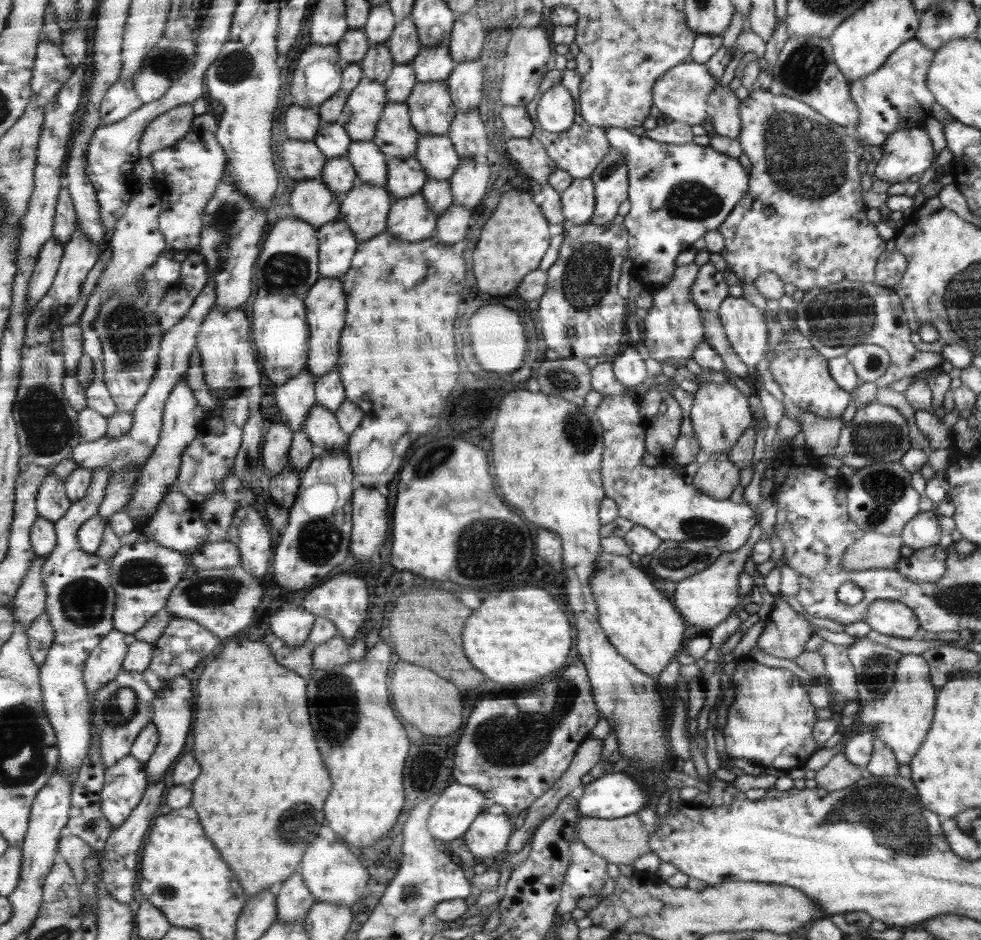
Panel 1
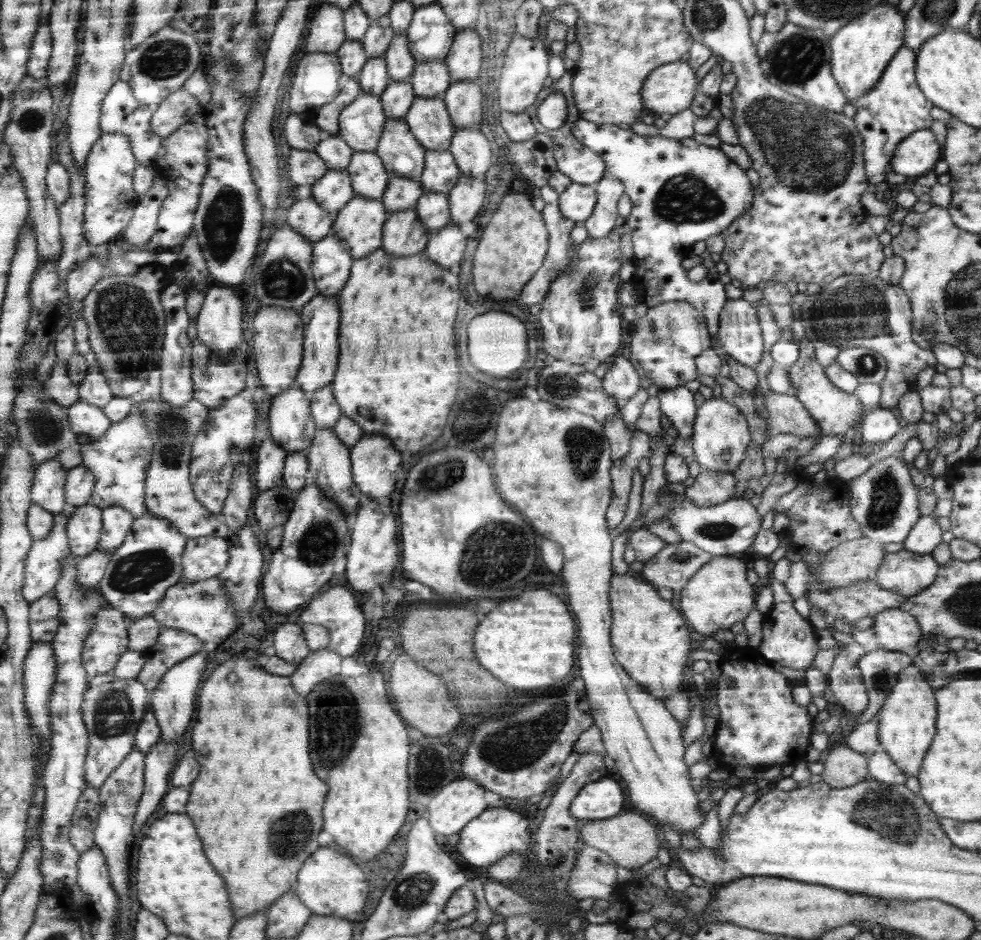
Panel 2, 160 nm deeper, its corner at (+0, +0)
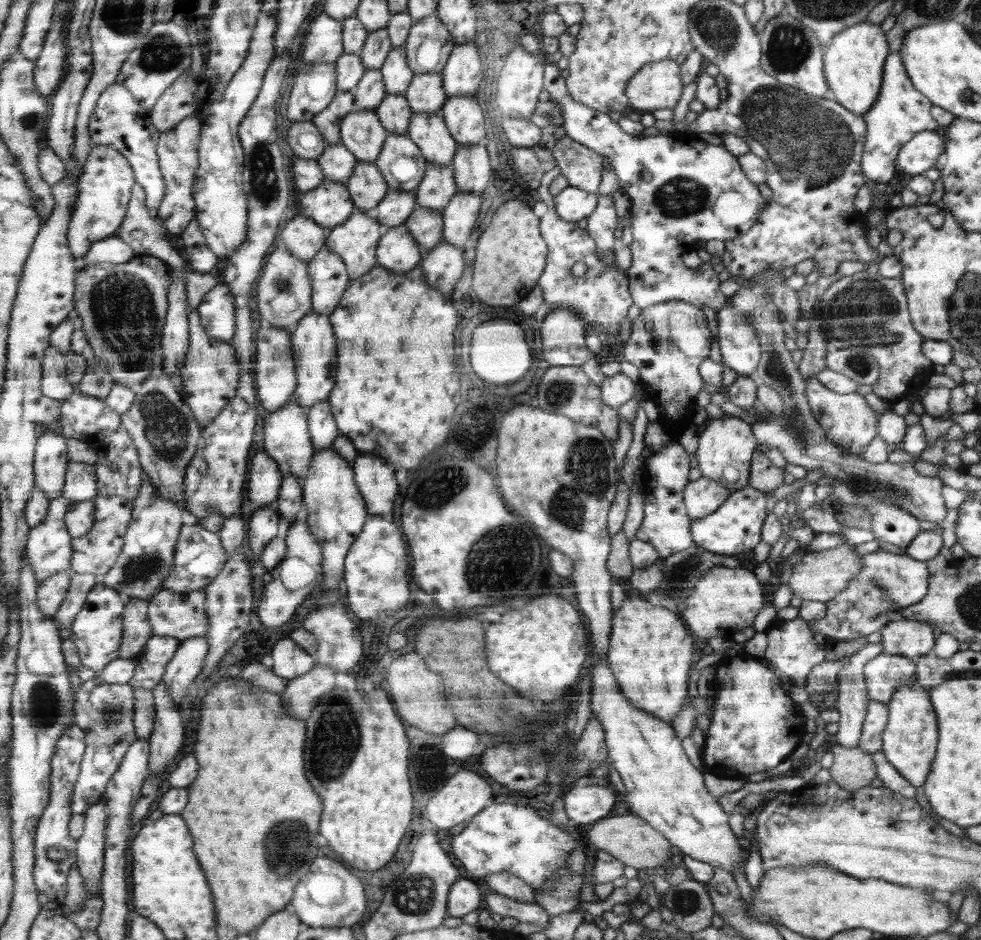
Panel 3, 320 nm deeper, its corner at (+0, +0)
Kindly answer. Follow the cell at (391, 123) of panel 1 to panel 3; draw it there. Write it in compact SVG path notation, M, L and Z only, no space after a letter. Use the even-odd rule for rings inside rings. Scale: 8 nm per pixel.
M388 134L379 158L374 162L387 175L388 188L415 192L427 171L427 159L407 134Z

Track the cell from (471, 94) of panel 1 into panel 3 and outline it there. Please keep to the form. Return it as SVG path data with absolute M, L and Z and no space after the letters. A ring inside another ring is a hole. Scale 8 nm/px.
M454 96L440 110L440 115L459 144L479 144L484 138L484 116L472 96Z

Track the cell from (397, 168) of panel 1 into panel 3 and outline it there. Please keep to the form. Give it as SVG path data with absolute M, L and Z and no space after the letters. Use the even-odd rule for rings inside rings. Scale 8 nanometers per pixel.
M390 189L373 211L373 215L386 229L405 224L407 218L411 217L417 208L415 192Z

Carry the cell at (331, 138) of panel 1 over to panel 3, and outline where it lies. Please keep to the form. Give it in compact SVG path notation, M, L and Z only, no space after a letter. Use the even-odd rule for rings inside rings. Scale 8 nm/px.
M340 142L326 147L315 161L323 168L323 174L328 180L345 183L352 177L358 159Z

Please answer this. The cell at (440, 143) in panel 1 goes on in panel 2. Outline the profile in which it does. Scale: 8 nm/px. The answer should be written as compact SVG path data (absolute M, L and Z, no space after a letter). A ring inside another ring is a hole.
M426 149L426 165L419 182L425 193L442 193L448 195L462 172L454 155L449 150Z

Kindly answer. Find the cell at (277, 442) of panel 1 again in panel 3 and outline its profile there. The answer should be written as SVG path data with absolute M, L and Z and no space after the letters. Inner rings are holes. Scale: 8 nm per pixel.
M265 451L258 452L250 466L250 479L248 480L248 500L252 510L258 510L275 503L283 477L277 468L276 461L266 455Z

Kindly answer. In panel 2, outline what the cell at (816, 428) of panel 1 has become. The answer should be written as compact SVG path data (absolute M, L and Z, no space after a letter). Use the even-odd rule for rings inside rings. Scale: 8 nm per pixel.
M770 391L765 396L765 407L769 412L767 423L770 433L764 442L775 434L790 433L804 437L821 432L817 422L792 393Z

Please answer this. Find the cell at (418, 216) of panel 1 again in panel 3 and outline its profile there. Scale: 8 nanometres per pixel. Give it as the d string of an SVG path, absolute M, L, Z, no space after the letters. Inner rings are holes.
M405 224L386 228L380 238L376 262L396 274L409 272L422 261L420 244Z

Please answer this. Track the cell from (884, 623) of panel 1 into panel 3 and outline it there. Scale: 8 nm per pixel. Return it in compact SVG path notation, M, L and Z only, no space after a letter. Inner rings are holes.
M916 619L889 622L881 632L883 654L900 655L916 661L934 646L930 625Z

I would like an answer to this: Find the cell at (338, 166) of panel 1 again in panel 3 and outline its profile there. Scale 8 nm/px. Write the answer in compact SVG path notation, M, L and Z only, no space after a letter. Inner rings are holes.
M328 178L315 189L304 193L304 198L300 202L300 214L320 224L320 227L327 232L346 222L353 213L355 213L355 202L345 183L336 183Z

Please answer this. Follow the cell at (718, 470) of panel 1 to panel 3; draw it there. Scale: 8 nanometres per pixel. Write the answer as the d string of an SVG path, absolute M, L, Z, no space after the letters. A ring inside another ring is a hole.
M700 477L690 481L683 492L683 503L691 520L704 518L719 509L731 496L731 491L715 479Z

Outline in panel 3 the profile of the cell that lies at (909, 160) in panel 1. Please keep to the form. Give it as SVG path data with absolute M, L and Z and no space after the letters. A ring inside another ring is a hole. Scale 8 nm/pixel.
M936 130L923 131L915 134L915 137L900 149L897 164L906 174L922 175L922 172L934 166L936 158L942 152L944 152L942 136L938 136Z

